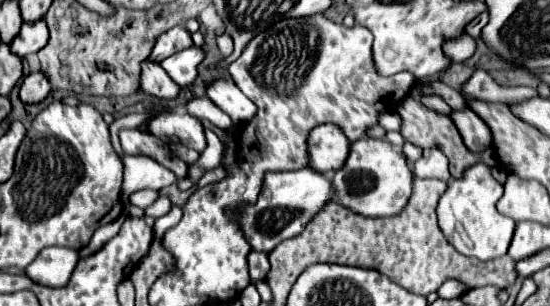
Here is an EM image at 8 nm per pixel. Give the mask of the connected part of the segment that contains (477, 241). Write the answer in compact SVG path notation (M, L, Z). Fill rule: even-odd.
M481 163L467 167L459 179L451 179L447 183L447 191L443 193L437 205L437 217L443 235L459 253L481 261L489 261L507 253L515 221L497 211L495 205L501 199L501 195L503 185L497 179L493 179L491 169Z

